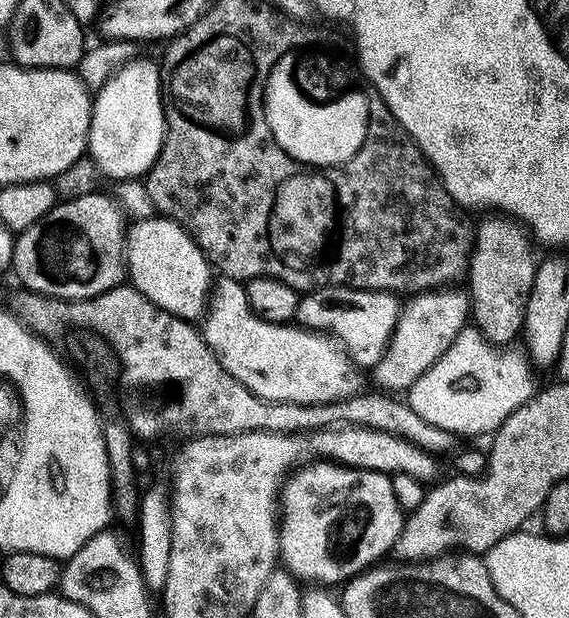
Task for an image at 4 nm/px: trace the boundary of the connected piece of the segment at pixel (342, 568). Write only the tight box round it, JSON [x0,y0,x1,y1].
[278,461,404,585]

